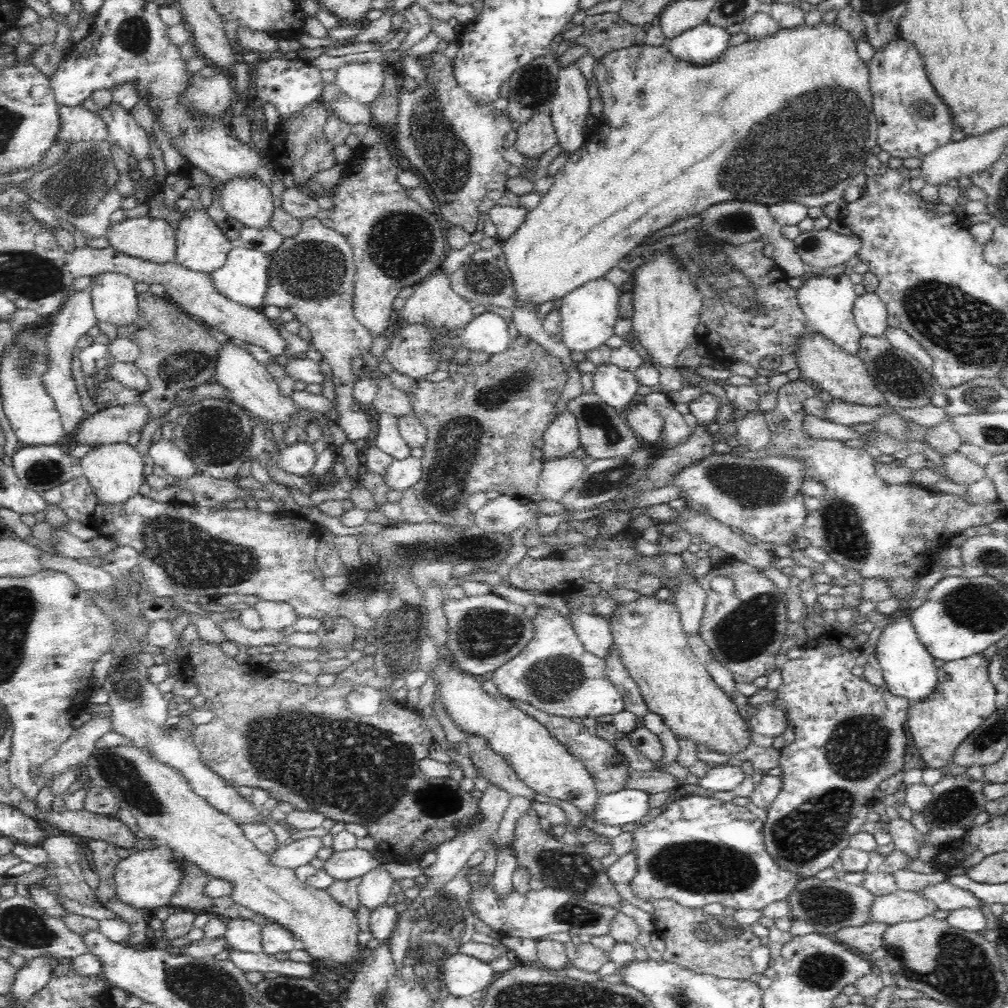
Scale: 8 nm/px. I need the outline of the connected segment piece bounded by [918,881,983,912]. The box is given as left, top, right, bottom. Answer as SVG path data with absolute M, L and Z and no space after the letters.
M942 881L938 884L928 885L924 890L920 890L918 895L934 902L937 908L953 911L961 908L982 908L982 900L974 897L972 893L961 890L950 881Z

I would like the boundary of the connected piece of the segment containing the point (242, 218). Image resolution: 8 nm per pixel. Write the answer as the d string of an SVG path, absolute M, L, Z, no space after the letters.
M248 174L234 177L220 188L223 208L244 227L266 228L274 213L271 190Z

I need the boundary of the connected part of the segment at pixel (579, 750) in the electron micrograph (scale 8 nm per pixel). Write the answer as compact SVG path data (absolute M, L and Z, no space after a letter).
M514 701L512 705L522 710L522 712L533 716L537 721L540 721L546 726L551 735L556 740L559 740L572 756L584 764L584 767L588 770L588 773L590 773L595 782L595 787L601 794L608 794L626 789L626 782L628 782L628 777L631 776L632 771L628 765L626 756L623 756L615 746L612 745L611 741L594 735L594 733L588 731L586 726L579 720L562 716L552 716L521 701Z

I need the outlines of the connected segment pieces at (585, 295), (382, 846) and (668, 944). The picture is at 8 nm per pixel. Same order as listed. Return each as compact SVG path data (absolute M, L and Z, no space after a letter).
M606 278L590 280L564 296L559 311L561 314L561 341L574 352L584 352L592 357L604 352L604 344L614 334L618 320L618 298L620 290Z
M202 639L195 640L189 646L187 655L188 664L192 666L194 676L190 679L194 685L199 688L199 694L206 698L206 704L197 707L197 710L211 710L214 712L212 722L202 724L202 726L192 726L192 720L188 713L184 714L176 724L177 728L196 730L196 747L199 749L201 759L210 770L220 775L224 782L233 787L251 786L252 788L262 788L268 790L270 798L275 798L280 802L288 802L296 810L316 811L320 814L336 820L336 822L355 822L364 825L368 830L368 836L371 836L377 844L377 849L384 855L391 856L395 862L408 862L408 848L416 838L427 840L433 849L437 849L442 843L454 838L458 831L464 827L471 826L479 816L479 799L475 798L471 792L462 790L460 783L454 779L428 778L419 770L418 760L424 760L429 757L429 747L434 741L432 730L426 725L424 718L420 717L419 712L409 705L390 705L381 706L378 714L370 716L356 716L347 708L347 694L354 690L354 683L350 678L350 673L341 673L336 678L333 686L318 686L316 684L296 684L296 682L282 682L278 680L275 674L268 674L264 667L252 666L252 664L238 664L234 659L228 658L222 651L220 645L207 644Z
M650 900L654 908L654 936L665 942L661 951L664 961L676 963L696 974L729 979L749 979L756 973L750 952L760 945L760 938L751 932L752 926L739 926L734 918L725 918L720 908L684 908L672 900Z

